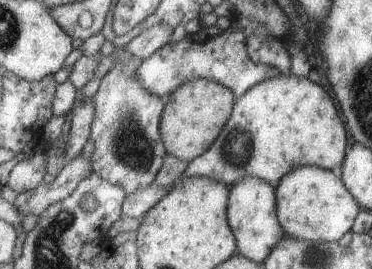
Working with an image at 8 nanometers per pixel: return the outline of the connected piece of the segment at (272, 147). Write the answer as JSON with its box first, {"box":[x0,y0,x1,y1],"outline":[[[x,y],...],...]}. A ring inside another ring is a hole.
{"box":[181,74,347,185],"outline":[[[281,74],[256,83],[241,97],[236,97],[233,111],[217,139],[203,155],[189,162],[181,179],[185,176],[203,176],[229,185],[249,174],[275,185],[286,173],[299,166],[312,165],[328,170],[341,167],[346,153],[347,130],[331,95],[307,76]]]}

